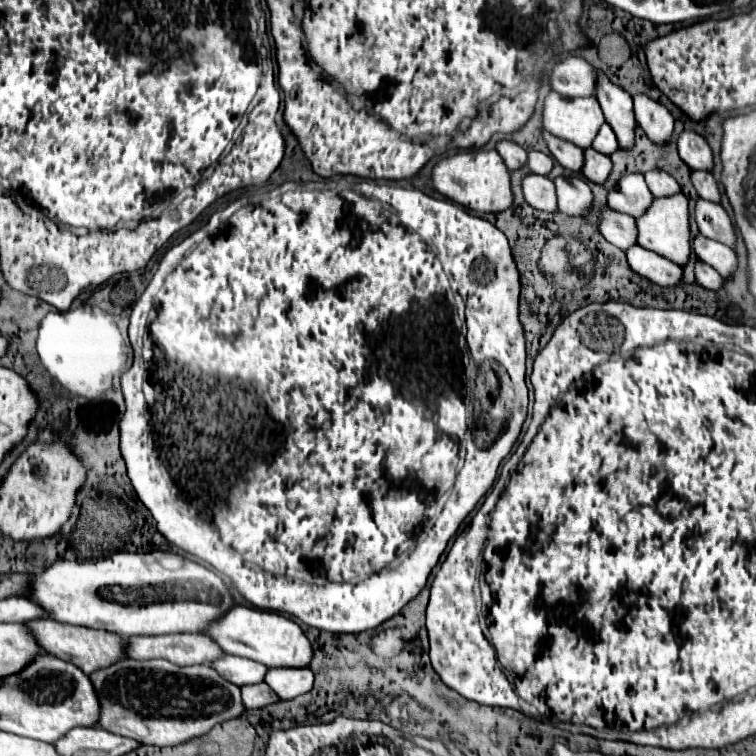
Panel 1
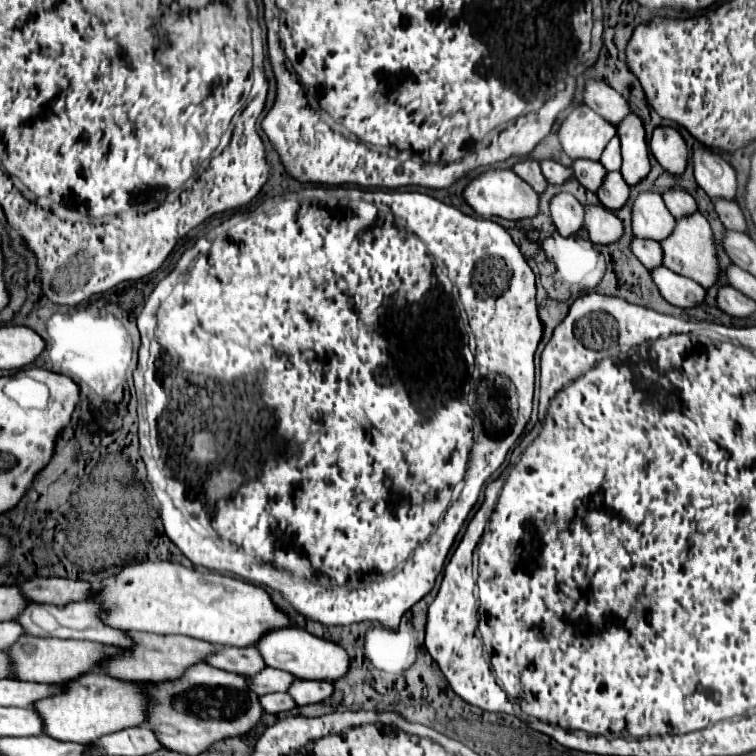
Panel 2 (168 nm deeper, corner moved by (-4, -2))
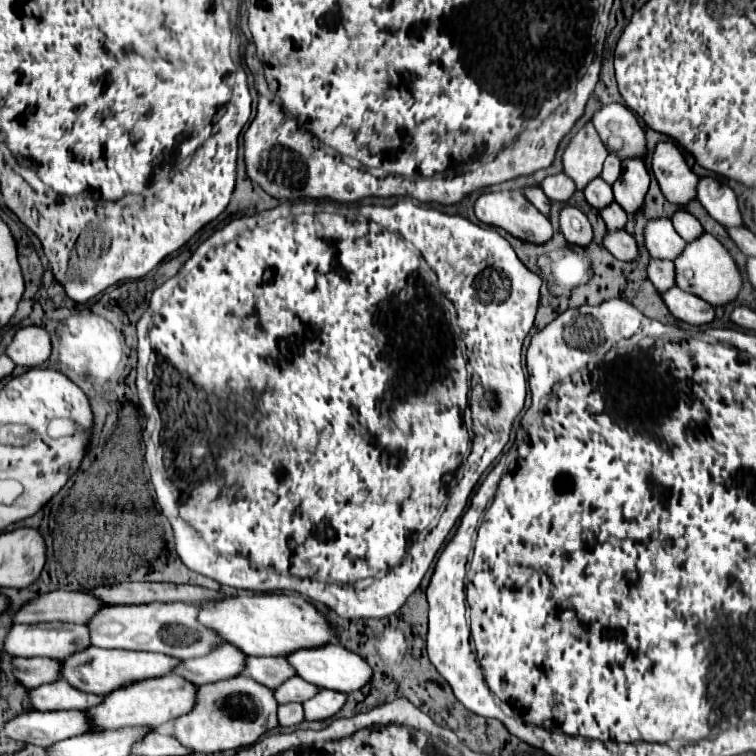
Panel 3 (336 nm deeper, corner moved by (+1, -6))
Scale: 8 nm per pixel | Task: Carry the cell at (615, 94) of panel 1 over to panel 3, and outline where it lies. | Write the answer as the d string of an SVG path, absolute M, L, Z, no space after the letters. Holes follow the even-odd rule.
M625 160L623 174L613 184L615 202L621 204L621 208L627 214L637 214L643 210L647 188L649 188L649 172L643 160Z

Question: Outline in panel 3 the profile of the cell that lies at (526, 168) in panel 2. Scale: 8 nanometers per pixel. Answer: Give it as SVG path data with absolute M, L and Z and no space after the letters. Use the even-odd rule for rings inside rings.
M527 188L525 190L525 198L543 214L543 216L547 216L549 218L549 210L551 210L551 202L549 202L549 198L543 194L543 190L541 188Z

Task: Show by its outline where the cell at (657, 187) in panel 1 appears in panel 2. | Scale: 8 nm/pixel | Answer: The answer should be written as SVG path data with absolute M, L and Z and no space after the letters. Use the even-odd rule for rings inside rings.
M670 188L662 192L662 200L674 218L682 218L696 212L696 200L686 190Z

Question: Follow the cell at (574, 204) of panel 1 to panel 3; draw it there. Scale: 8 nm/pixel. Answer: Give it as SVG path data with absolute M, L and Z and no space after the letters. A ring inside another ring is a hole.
M625 230L621 232L607 232L605 236L605 248L617 258L617 260L623 260L623 262L633 262L639 258L639 248L637 248L637 242L631 234L627 234Z

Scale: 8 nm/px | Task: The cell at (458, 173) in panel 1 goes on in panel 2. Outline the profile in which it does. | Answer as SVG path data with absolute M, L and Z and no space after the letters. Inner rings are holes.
M490 168L480 176L472 178L464 188L462 198L482 218L500 216L506 220L522 220L522 218L532 218L538 212L538 194L532 190L530 184L526 184L520 176L516 176L508 168Z

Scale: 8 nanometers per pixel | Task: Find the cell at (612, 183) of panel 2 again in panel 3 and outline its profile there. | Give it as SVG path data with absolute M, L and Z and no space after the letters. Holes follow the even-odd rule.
M615 202L601 210L601 218L605 220L609 232L613 232L613 230L623 230L625 224L627 224L627 214L625 214L625 210L623 210L619 204L615 204Z

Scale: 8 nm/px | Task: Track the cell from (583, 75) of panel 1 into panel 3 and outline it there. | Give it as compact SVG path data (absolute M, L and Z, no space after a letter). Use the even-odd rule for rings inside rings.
M607 104L593 116L593 126L597 128L603 144L611 154L621 160L645 158L647 140L639 126L635 114L623 104Z

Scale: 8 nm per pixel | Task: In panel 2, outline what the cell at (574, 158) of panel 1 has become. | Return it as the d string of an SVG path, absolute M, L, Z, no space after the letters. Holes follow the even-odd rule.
M582 158L574 160L572 170L574 170L574 176L578 178L578 182L580 182L584 188L592 190L592 192L598 190L598 186L600 186L602 180L604 180L604 174L606 174L600 162L582 160Z

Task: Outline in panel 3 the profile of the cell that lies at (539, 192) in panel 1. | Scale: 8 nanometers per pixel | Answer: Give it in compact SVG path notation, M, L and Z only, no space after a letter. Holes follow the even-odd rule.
M565 206L561 210L559 224L561 224L565 240L569 244L585 248L593 240L593 228L591 228L587 216L579 208L575 208L575 206Z

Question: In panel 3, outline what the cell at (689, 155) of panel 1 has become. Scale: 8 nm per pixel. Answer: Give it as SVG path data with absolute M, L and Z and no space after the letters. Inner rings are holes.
M715 176L699 180L697 200L703 204L709 216L717 220L723 228L743 226L735 192L727 184L719 182Z

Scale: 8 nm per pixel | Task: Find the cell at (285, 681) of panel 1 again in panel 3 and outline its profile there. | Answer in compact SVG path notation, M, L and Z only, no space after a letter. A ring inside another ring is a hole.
M321 690L315 698L307 700L303 704L305 708L305 720L327 720L333 718L343 706L345 706L347 694L335 692L335 690Z

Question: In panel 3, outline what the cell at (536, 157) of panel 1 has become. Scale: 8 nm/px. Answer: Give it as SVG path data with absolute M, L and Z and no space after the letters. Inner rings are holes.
M557 174L557 176L545 178L543 184L541 184L541 190L545 192L545 196L551 202L567 202L575 192L575 184L573 184L573 180L569 176Z

